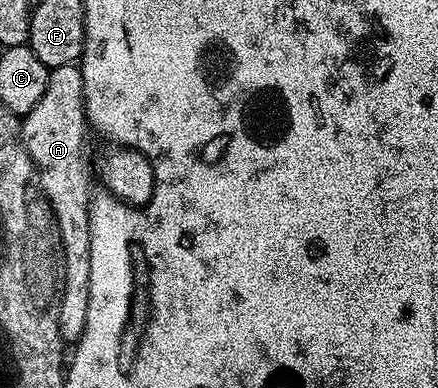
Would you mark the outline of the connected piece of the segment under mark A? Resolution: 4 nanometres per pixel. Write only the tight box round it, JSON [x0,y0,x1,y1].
[20,63,91,344]

